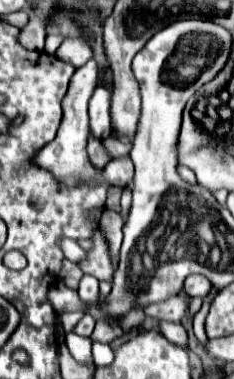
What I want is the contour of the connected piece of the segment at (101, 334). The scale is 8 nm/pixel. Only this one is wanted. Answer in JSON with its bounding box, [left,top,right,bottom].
[90,321,122,343]

